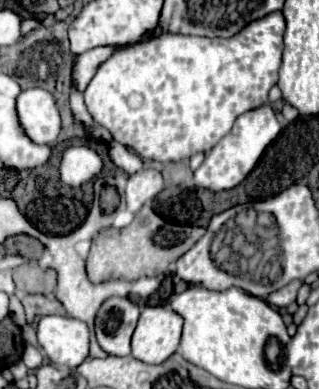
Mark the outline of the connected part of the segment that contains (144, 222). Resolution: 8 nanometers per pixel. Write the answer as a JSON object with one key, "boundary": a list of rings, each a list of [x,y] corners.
{"boundary":[[[144,205],[128,227],[106,229],[100,233],[100,243],[92,243],[90,255],[86,261],[88,277],[94,281],[94,277],[98,275],[104,281],[104,275],[112,275],[112,273],[116,273],[116,277],[110,277],[110,279],[120,279],[120,277],[138,279],[142,275],[152,277],[158,273],[166,273],[166,267],[172,261],[176,261],[180,255],[184,255],[204,233],[206,233],[204,227],[168,223],[158,213],[154,213],[150,205]]]}

